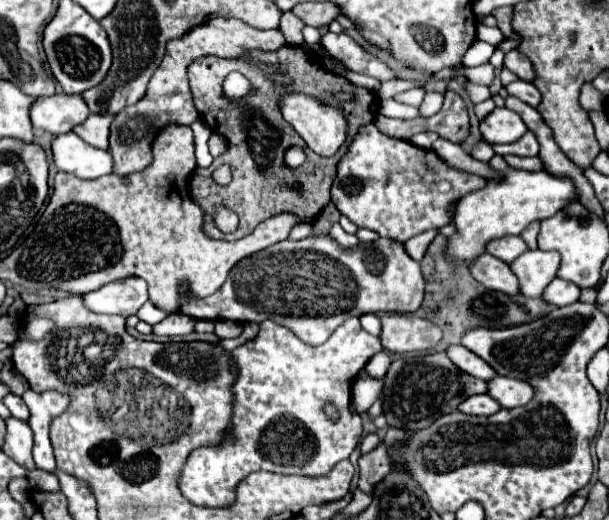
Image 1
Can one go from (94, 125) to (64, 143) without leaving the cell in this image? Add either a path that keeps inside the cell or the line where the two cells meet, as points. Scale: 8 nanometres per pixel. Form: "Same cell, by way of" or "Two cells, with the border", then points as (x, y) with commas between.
Two cells, with the border (73, 131), (75, 132), (75, 134), (77, 134), (77, 136), (80, 136), (85, 142), (91, 144), (91, 146), (96, 146), (101, 150), (109, 151)

